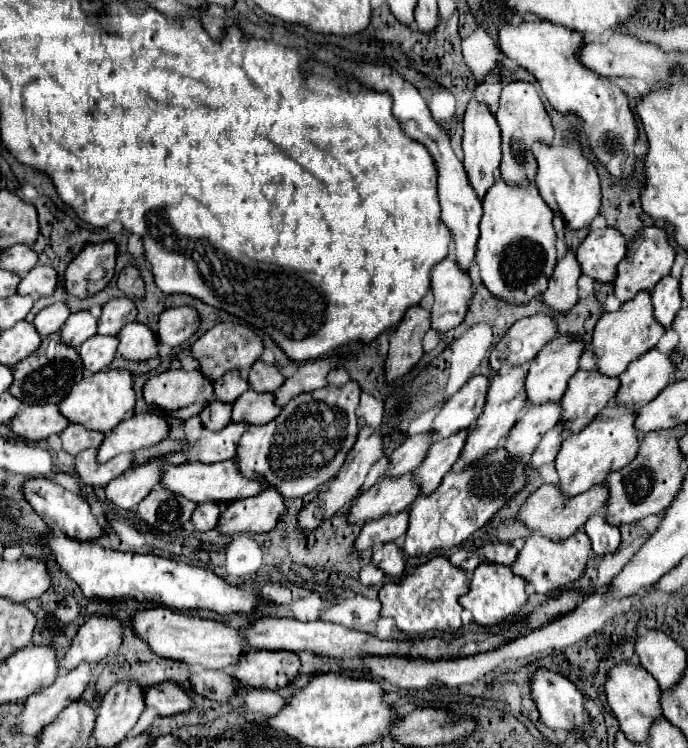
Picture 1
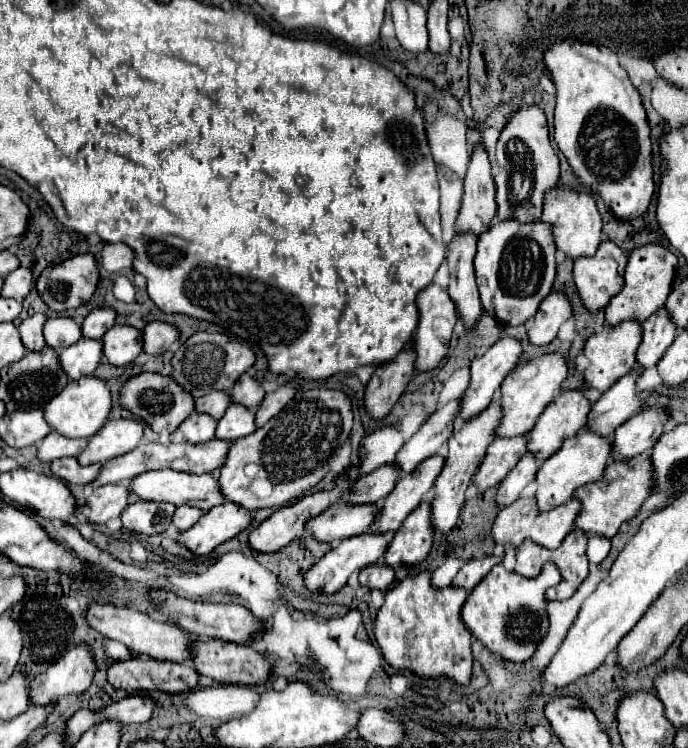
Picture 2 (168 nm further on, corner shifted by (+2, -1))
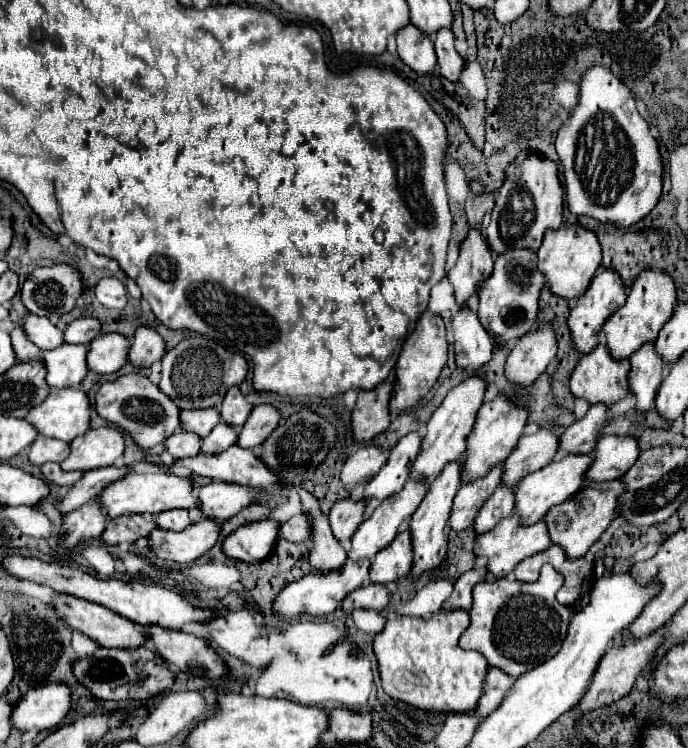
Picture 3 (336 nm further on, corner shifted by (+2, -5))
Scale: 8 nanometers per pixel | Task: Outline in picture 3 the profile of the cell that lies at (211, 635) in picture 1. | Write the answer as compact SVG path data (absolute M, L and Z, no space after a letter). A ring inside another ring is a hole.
M58 594L54 598L52 606L56 612L60 612L64 616L64 622L72 630L86 634L88 638L92 638L94 642L98 642L104 648L112 648L112 646L114 648L138 648L146 642L146 634L144 634L142 626L126 620L124 616L118 616L116 612L112 612L100 604L94 604L94 602L88 602L82 598L74 598L74 596L66 596L66 594Z

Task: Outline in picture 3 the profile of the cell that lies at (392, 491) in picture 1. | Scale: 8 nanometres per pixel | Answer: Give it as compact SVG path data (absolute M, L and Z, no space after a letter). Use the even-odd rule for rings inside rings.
M296 514L280 524L280 536L288 542L308 542L310 540L310 518L306 514Z

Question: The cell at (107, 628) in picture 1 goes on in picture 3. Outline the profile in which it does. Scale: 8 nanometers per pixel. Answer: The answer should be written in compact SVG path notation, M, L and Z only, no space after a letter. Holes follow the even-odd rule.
M46 684L30 690L10 714L12 728L20 732L52 730L70 712L70 690L64 684Z

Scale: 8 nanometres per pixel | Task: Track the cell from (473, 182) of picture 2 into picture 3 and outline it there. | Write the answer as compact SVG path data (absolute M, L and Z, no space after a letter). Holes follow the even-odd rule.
M470 230L460 248L456 266L448 272L448 280L454 288L456 306L468 306L468 300L472 296L478 296L478 286L490 276L492 264L494 262L486 240L482 240L478 230Z

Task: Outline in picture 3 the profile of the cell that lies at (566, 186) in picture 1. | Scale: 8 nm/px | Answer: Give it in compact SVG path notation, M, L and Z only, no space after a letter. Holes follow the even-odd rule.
M562 226L560 230L548 232L538 250L538 270L542 270L546 278L546 288L564 300L580 298L590 286L596 270L600 268L602 250L594 232L578 228L578 226Z

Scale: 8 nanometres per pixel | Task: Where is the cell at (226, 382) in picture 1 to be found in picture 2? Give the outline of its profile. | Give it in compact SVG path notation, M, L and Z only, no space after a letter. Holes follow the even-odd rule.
M214 390L196 400L196 410L206 412L212 418L222 418L222 414L226 412L228 406L230 406L230 394L224 390Z

